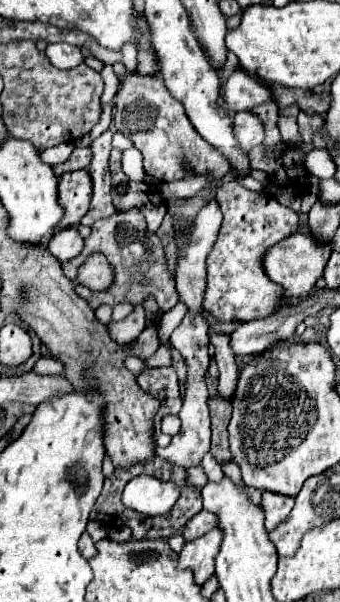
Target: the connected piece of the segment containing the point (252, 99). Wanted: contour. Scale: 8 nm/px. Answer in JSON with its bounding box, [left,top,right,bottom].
[220,71,272,111]

